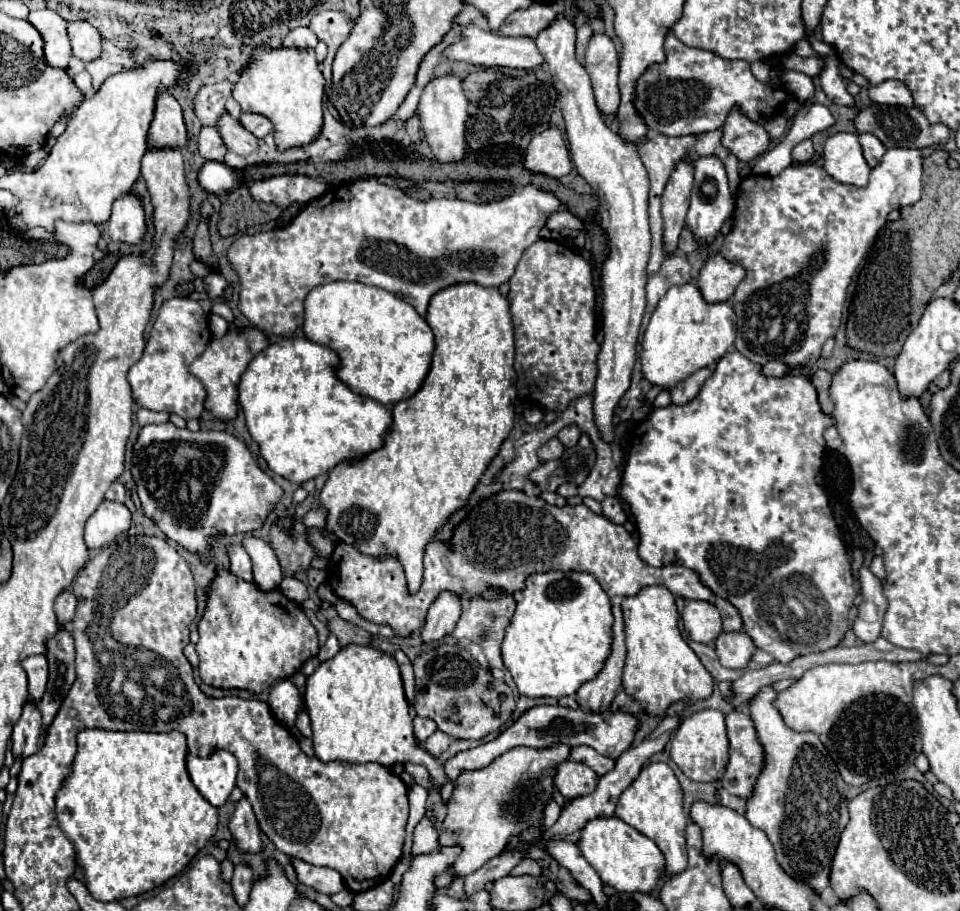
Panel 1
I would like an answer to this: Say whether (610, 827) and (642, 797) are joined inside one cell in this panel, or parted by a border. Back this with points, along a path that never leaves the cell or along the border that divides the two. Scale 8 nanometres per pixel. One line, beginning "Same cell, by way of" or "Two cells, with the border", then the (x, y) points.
Two cells, with the border (615, 815), (657, 844), (664, 856), (663, 874)

